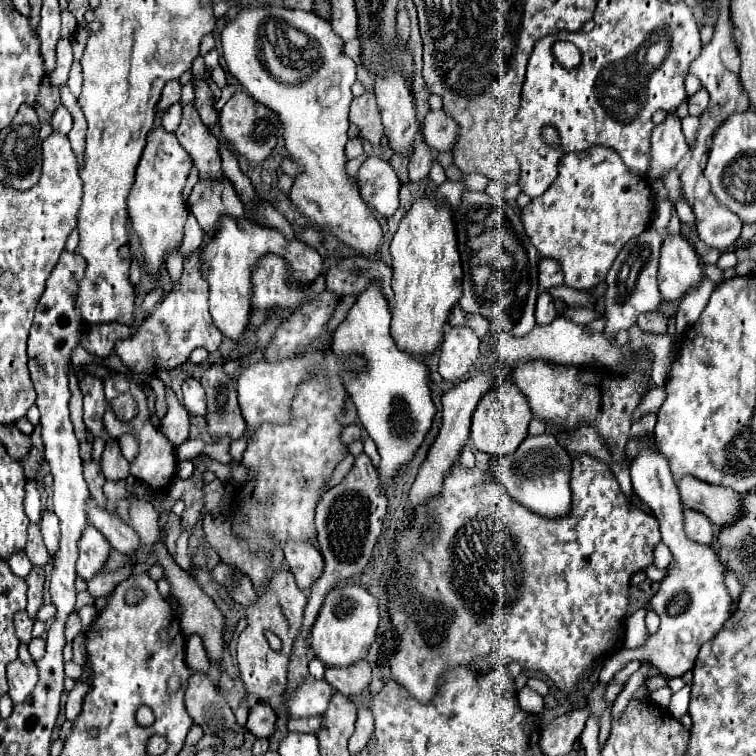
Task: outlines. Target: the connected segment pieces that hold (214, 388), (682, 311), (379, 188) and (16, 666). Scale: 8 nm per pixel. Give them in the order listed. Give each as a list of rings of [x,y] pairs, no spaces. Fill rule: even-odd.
[[[215,364],[201,376],[201,386],[207,394],[207,434],[213,442],[229,438],[231,442],[241,438],[245,432],[245,420],[237,404],[237,390],[231,376],[223,374],[221,366]]]
[[[705,278],[703,284],[697,290],[689,292],[681,300],[679,310],[677,310],[677,332],[683,332],[685,328],[689,328],[689,326],[693,326],[697,322],[701,310],[705,308],[705,304],[707,304],[707,300],[709,300],[709,296],[713,292],[713,288],[715,288],[715,284]]]
[[[369,156],[357,174],[357,186],[369,208],[389,218],[399,208],[399,178],[387,160]]]
[[[15,660],[7,666],[7,680],[9,680],[9,698],[13,704],[23,704],[37,684],[37,670],[35,666],[25,666],[21,660]]]

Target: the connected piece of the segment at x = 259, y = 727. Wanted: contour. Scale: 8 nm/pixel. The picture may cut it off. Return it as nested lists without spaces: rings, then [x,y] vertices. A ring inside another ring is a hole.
[[[259,702],[257,706],[251,708],[245,726],[257,738],[271,738],[275,732],[275,722],[277,722],[277,714],[271,710],[271,706]]]

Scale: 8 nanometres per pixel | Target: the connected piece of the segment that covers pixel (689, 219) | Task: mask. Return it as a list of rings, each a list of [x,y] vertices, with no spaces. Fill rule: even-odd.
[[[683,196],[675,202],[675,210],[677,210],[683,224],[693,224],[693,210],[691,210],[691,206],[687,204],[687,200]]]

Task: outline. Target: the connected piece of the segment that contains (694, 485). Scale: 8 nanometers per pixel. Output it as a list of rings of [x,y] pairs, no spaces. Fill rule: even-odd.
[[[685,476],[685,480],[681,480],[679,494],[681,502],[687,508],[705,514],[719,530],[731,526],[737,518],[745,514],[743,496],[739,492],[723,486],[705,484],[701,480],[695,480],[693,476]]]

